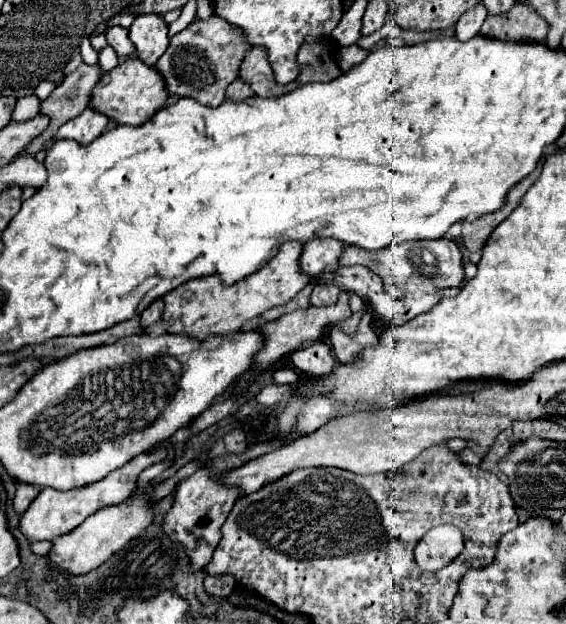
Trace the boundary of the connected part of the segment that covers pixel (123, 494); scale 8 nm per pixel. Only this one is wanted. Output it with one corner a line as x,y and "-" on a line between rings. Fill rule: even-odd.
155,447
149,453
141,453
135,459
131,459
129,463
125,463
121,469
111,471
105,479
89,485
89,487
77,487
77,491
57,491
57,489
43,489
37,499
29,505
29,509
21,515
21,531
25,533
25,537
33,543
33,541
43,541
43,539
55,539
59,535
65,535
69,531
73,531
75,527
79,527
89,515
93,515
95,511
107,507
107,505
115,505
121,503
123,499
127,499
135,487
135,481
139,477
139,473
151,465
155,465
157,461
163,461
167,457
165,447

